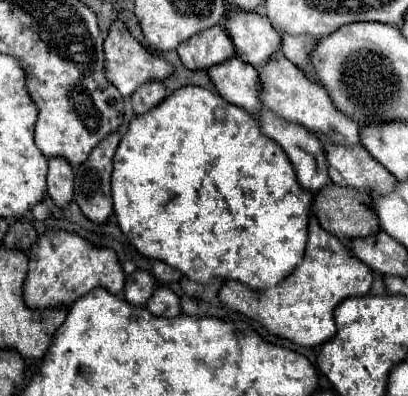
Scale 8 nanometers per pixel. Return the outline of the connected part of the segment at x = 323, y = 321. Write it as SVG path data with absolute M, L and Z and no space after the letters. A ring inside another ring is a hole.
M312 215L308 225L304 263L300 263L284 281L270 289L254 291L248 285L230 279L222 285L218 297L230 309L264 325L270 333L290 339L296 345L314 347L326 343L336 333L332 315L334 307L346 297L368 293L372 279L372 269L362 263L340 239L328 235L328 231L320 227L316 215Z

